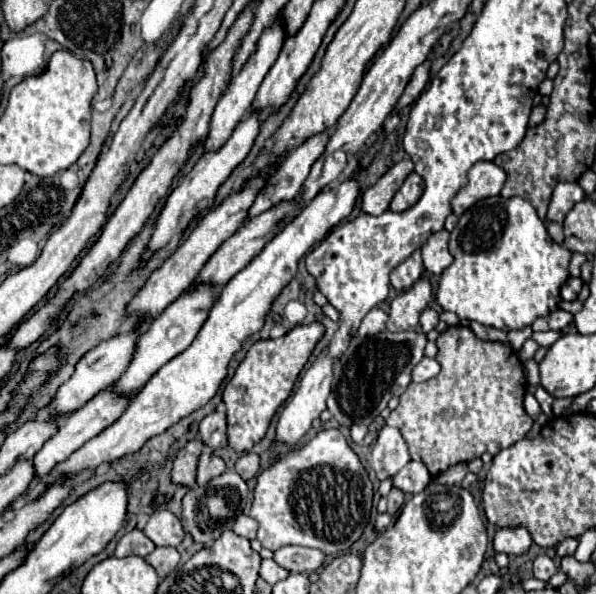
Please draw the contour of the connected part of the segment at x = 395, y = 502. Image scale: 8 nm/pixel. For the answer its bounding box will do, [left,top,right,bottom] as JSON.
[387,489,405,517]

